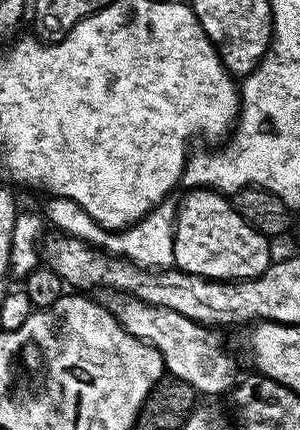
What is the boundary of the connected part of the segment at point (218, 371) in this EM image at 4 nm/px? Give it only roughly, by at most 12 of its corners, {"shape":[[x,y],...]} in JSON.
{"shape":[[128,292],[101,303],[196,393],[236,383],[208,325]]}

